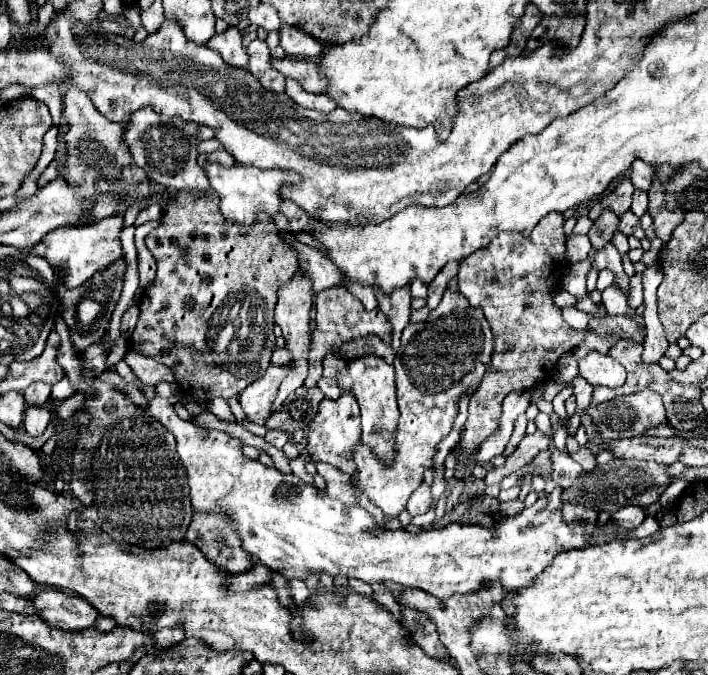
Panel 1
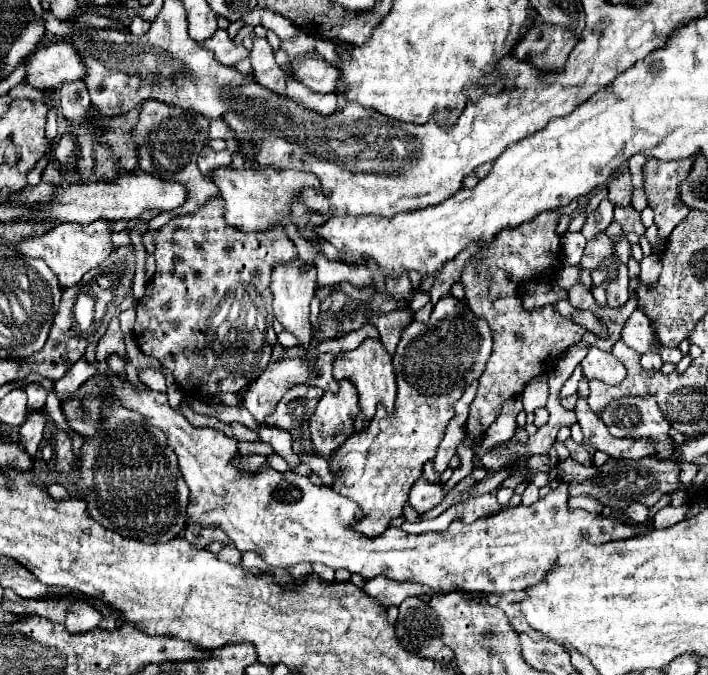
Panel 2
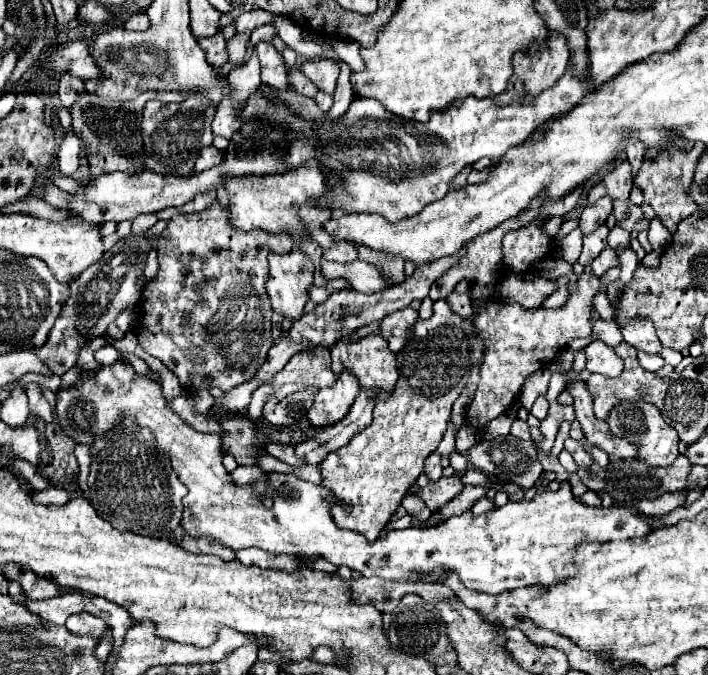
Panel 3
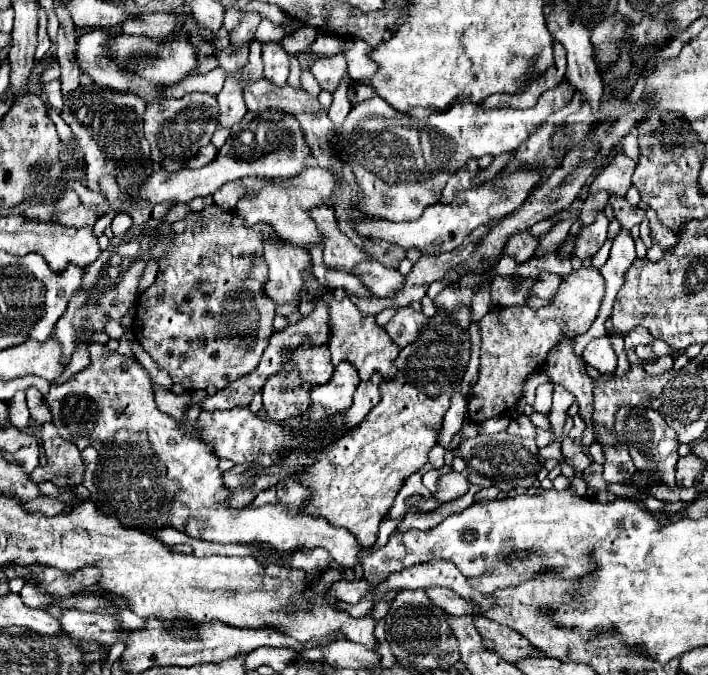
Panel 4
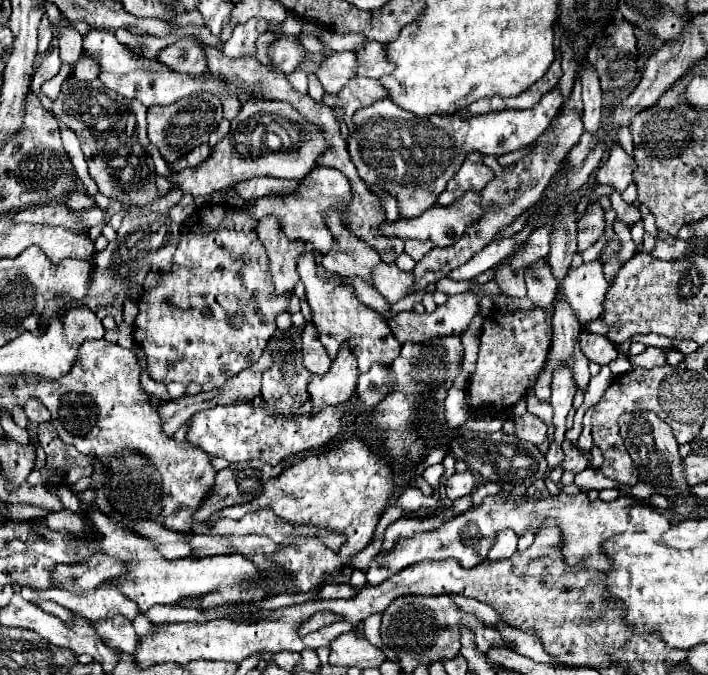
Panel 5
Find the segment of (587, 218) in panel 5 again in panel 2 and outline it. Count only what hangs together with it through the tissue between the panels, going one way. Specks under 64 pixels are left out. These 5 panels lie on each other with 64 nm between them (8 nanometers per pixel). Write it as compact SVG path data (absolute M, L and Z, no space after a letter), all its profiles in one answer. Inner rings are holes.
M600 232L594 240L590 240L586 244L586 250L584 250L584 256L582 256L582 268L586 270L596 270L598 264L604 260L604 258L610 258L610 260L616 260L614 258L616 252L614 252L614 244L612 240L606 236L606 232Z

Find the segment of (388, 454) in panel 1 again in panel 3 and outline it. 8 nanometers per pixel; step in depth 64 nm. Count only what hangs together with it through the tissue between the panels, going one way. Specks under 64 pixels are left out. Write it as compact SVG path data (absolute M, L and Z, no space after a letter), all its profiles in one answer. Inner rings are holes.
M370 334L358 342L350 342L348 336L344 336L334 350L330 352L332 356L332 370L334 374L340 374L342 370L350 370L360 386L368 392L368 398L376 398L380 392L392 394L396 380L398 380L398 368L396 368L396 354L388 352L388 344L384 344L384 338L380 334Z

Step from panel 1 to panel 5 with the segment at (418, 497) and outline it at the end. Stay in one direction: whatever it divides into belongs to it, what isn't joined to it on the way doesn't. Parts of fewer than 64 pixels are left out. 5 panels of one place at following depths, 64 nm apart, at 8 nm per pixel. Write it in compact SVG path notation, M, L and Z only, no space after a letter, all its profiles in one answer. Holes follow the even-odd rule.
M466 470L462 474L456 472L444 482L444 488L446 488L446 498L456 500L456 498L472 494L472 490L476 488L476 478L474 478L474 474L470 470Z

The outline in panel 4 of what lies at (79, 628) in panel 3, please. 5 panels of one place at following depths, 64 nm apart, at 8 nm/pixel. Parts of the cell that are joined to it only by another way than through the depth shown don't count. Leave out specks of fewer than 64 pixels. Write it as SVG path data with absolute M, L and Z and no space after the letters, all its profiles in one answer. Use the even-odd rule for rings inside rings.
M64 610L60 620L64 632L68 632L76 640L92 640L98 644L112 646L116 640L126 642L130 632L118 632L116 630L116 618L114 616L102 616L92 612L80 612L80 610Z

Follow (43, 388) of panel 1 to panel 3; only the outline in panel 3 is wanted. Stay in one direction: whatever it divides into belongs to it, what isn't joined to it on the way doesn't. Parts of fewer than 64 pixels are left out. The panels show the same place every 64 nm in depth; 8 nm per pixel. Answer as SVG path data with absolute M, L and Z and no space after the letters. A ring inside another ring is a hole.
M28 384L26 386L26 394L28 394L28 402L30 402L30 412L38 418L42 418L44 422L52 422L52 408L48 404L48 400L42 394L42 388L38 384Z

